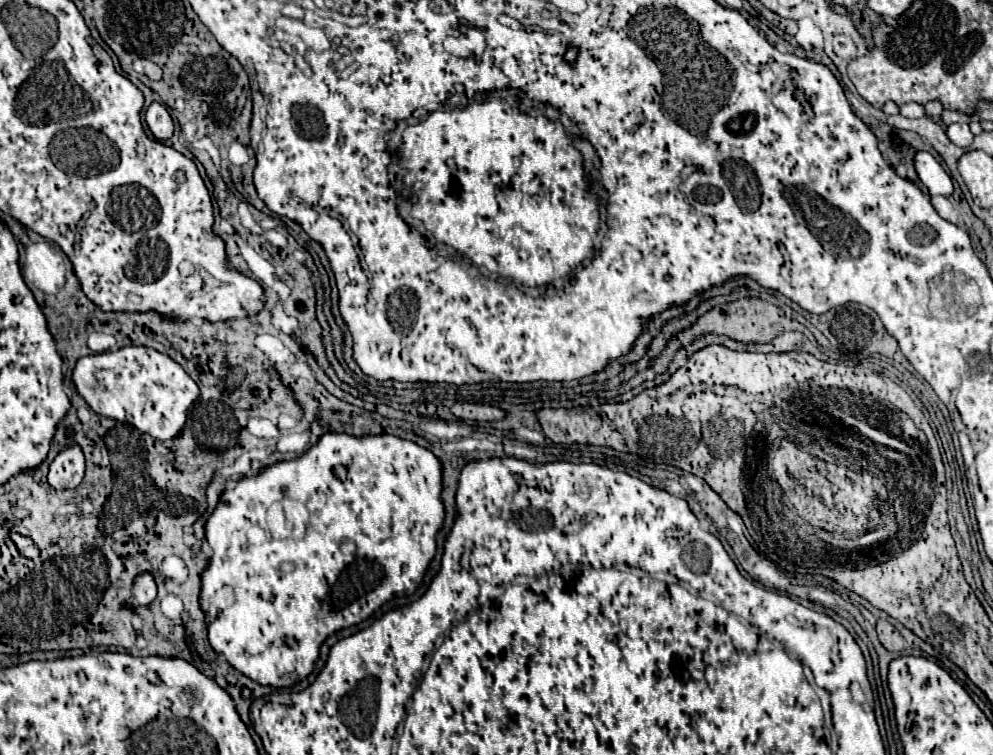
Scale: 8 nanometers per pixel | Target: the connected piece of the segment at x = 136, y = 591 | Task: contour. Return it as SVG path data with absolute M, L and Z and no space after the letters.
M144 572L139 574L134 581L132 588L133 596L141 606L150 604L154 598L156 598L156 584L154 584L154 578Z

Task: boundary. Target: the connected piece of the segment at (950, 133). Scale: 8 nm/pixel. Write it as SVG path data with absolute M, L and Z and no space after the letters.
M950 124L946 128L946 136L952 140L952 144L956 144L960 148L968 148L972 144L972 140L974 140L968 124Z

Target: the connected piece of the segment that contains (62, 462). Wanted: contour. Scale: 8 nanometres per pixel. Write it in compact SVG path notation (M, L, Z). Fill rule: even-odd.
M78 446L62 450L50 464L48 482L56 490L76 488L85 474L85 457Z

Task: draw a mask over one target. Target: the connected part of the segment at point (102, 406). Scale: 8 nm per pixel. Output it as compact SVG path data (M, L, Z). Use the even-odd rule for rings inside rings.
M133 345L124 346L115 352L84 356L76 362L72 374L78 394L88 402L88 406L96 414L134 426L140 432L148 432L156 440L176 438L184 428L188 408L200 396L200 388L194 380L180 378L190 376L170 356L146 346ZM140 370L144 370L144 374Z

